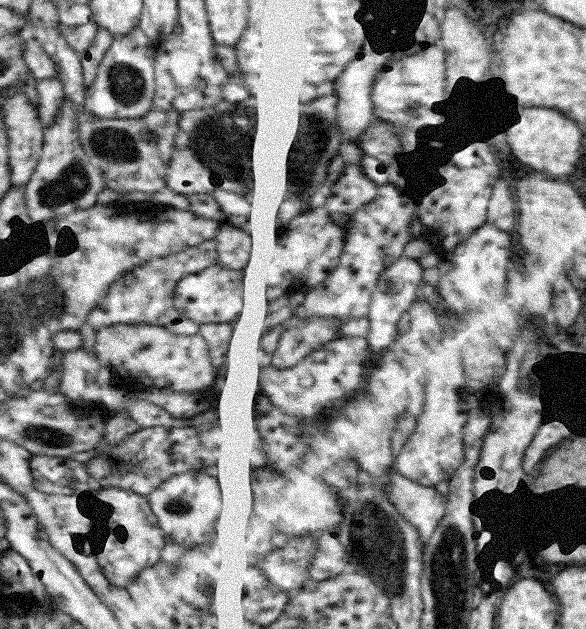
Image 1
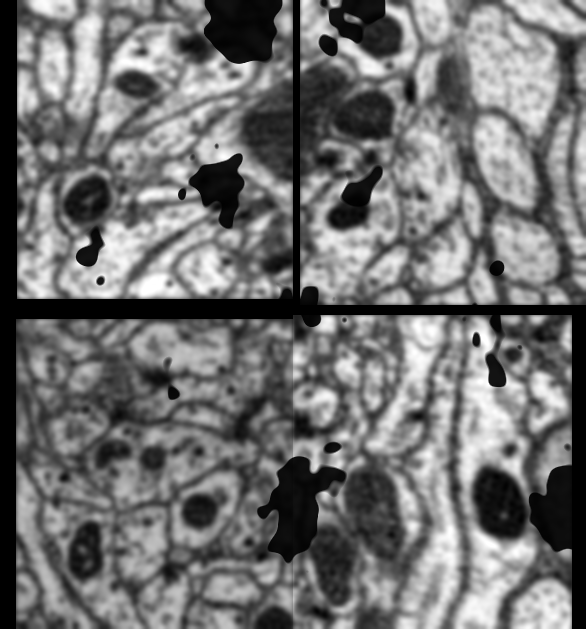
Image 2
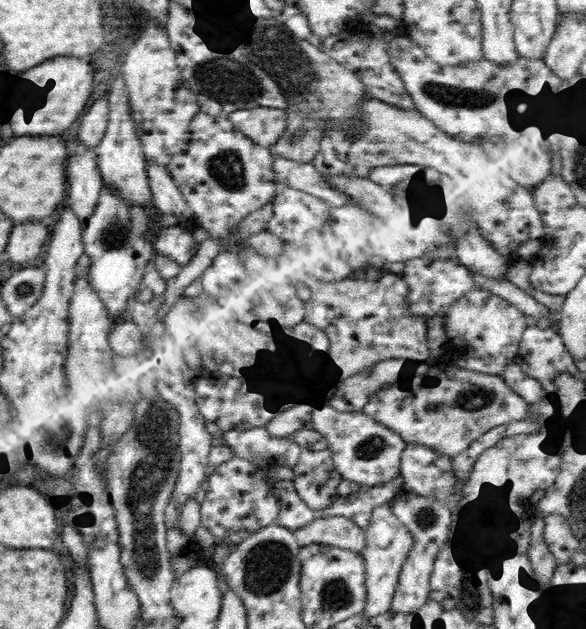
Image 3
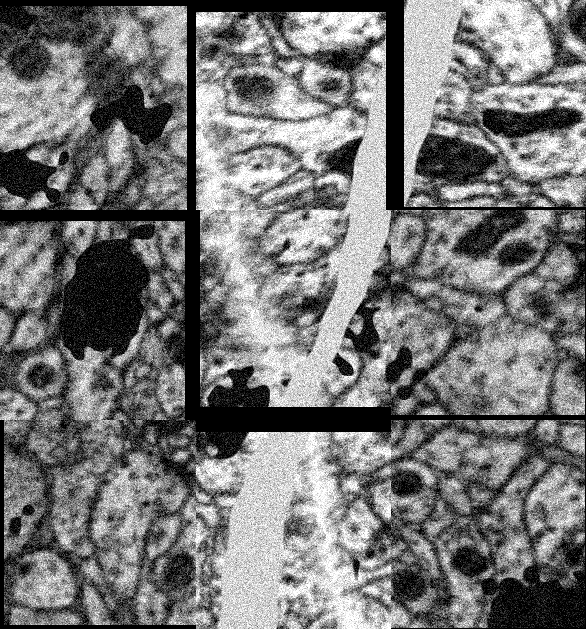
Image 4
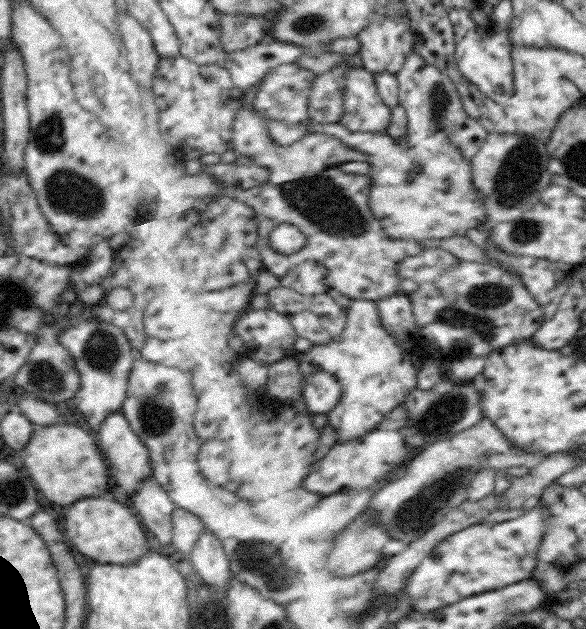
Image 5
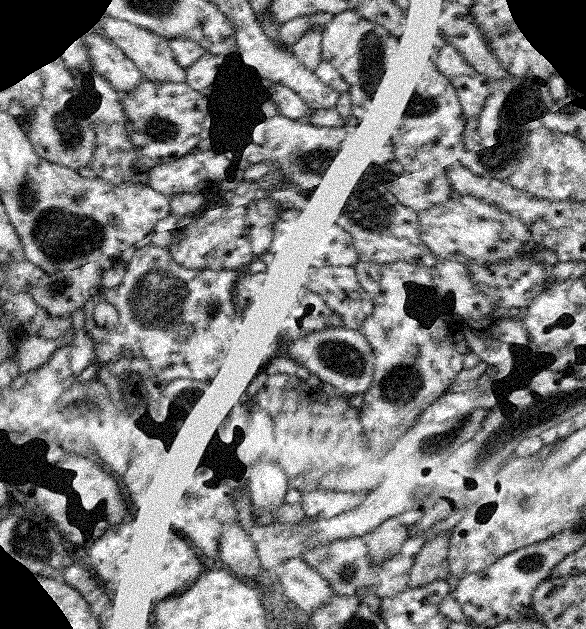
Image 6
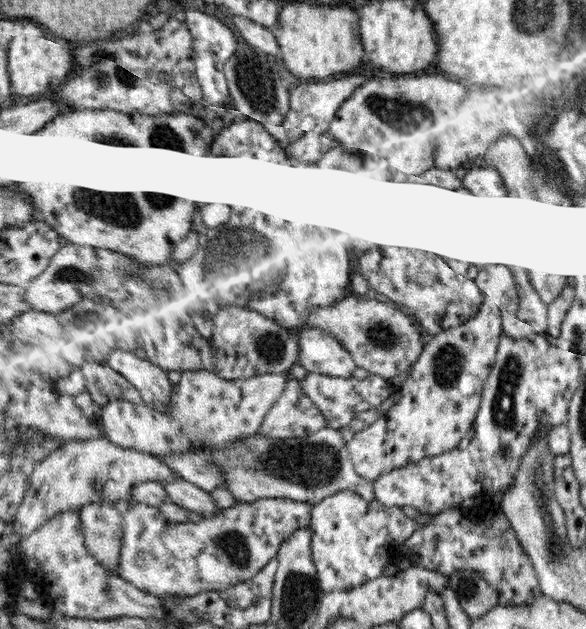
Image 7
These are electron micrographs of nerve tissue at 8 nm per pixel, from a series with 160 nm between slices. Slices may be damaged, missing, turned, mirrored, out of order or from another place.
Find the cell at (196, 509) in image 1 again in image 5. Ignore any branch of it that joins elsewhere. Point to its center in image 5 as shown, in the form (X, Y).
(366, 112)

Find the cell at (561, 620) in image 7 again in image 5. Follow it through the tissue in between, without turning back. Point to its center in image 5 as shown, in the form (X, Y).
(585, 157)

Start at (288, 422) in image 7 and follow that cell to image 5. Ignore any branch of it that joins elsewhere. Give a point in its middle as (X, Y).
(306, 277)

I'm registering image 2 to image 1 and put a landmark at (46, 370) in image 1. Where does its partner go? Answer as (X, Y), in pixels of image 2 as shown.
(85, 373)

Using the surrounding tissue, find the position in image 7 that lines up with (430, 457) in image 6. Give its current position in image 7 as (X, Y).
(521, 348)

